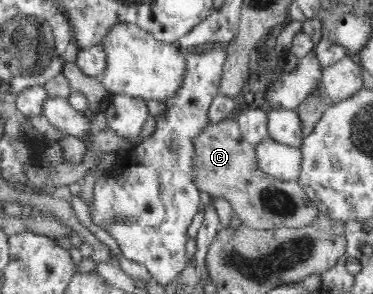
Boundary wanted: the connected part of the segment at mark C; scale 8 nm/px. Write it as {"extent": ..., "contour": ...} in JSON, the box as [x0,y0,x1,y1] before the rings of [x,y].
{"extent":[192,118,320,230],"contour":[[[232,118],[202,127],[192,139],[192,146],[192,184],[196,190],[209,193],[212,198],[226,199],[244,225],[259,230],[302,228],[320,214],[317,205],[305,194],[298,181],[281,181],[261,171],[255,147],[243,139]]]}

